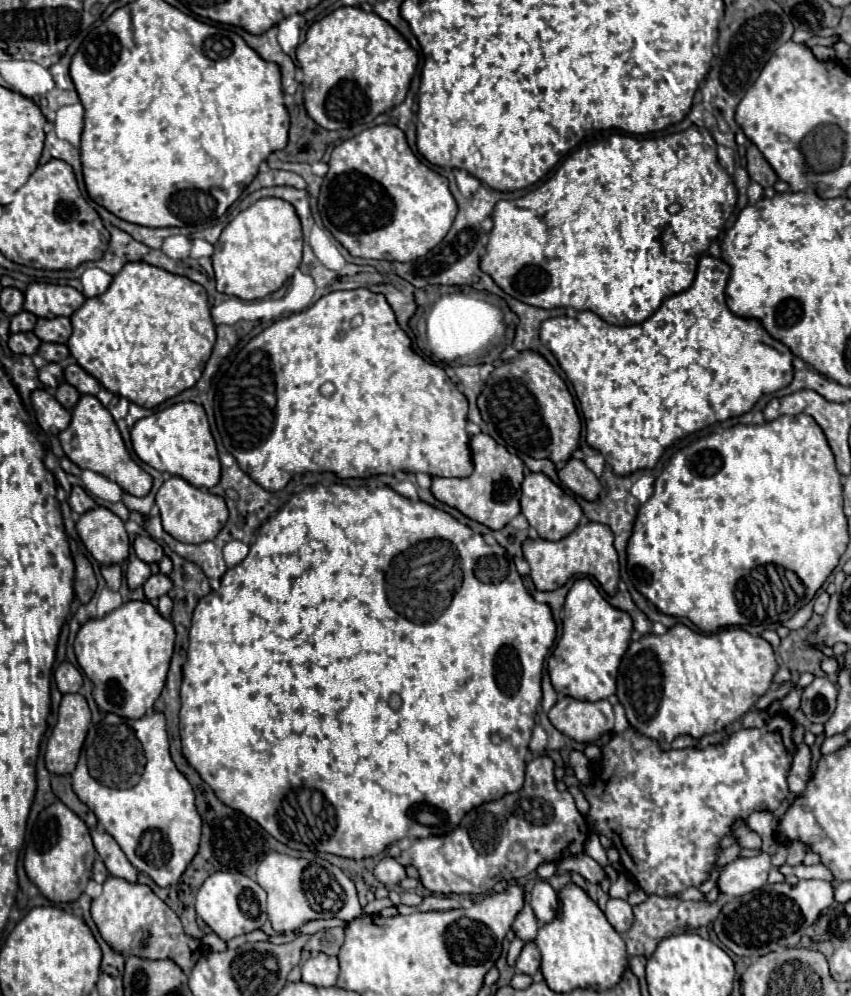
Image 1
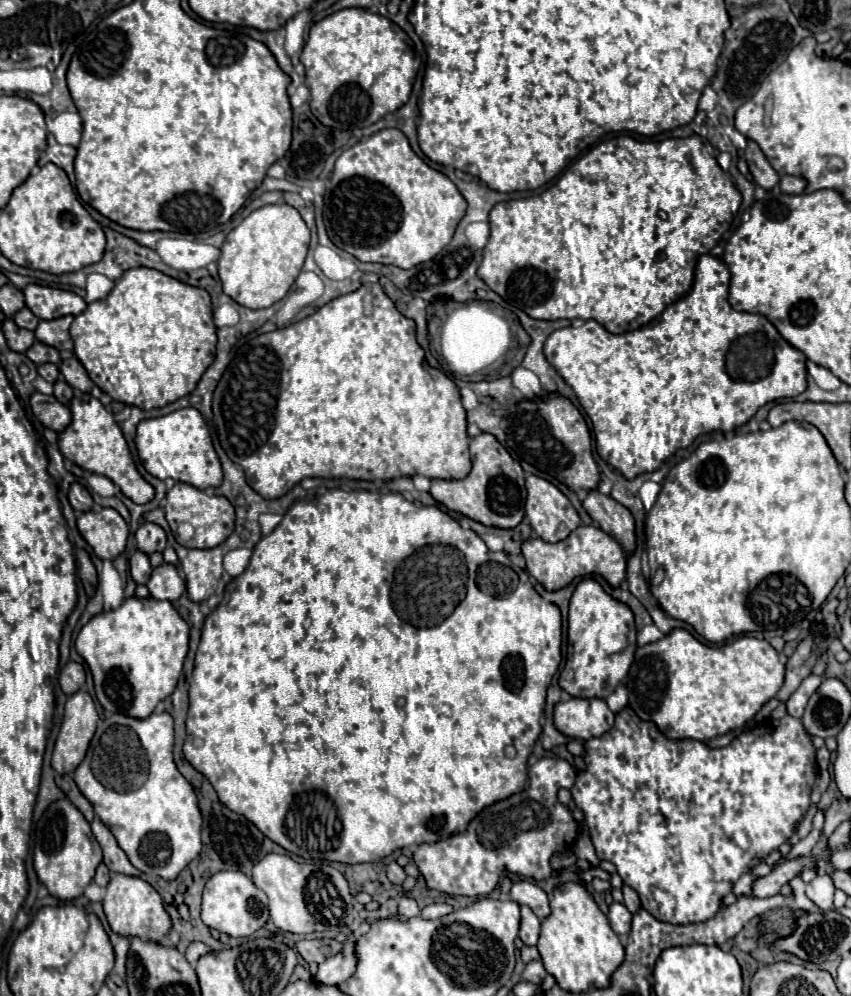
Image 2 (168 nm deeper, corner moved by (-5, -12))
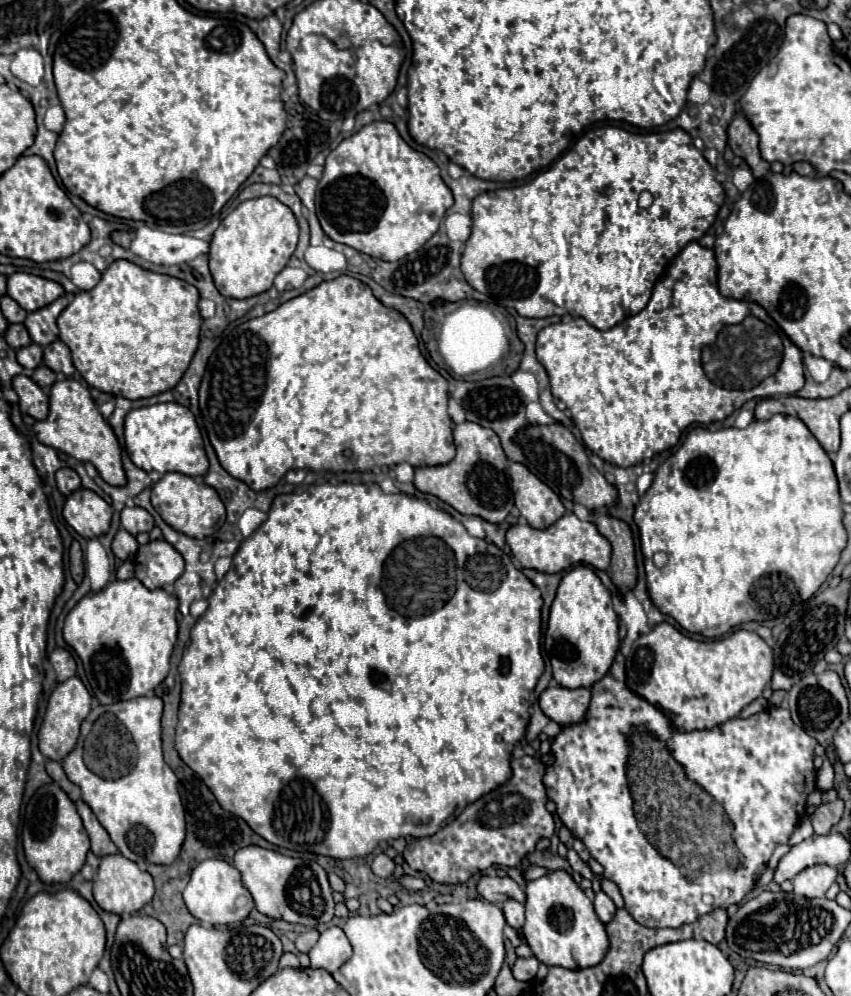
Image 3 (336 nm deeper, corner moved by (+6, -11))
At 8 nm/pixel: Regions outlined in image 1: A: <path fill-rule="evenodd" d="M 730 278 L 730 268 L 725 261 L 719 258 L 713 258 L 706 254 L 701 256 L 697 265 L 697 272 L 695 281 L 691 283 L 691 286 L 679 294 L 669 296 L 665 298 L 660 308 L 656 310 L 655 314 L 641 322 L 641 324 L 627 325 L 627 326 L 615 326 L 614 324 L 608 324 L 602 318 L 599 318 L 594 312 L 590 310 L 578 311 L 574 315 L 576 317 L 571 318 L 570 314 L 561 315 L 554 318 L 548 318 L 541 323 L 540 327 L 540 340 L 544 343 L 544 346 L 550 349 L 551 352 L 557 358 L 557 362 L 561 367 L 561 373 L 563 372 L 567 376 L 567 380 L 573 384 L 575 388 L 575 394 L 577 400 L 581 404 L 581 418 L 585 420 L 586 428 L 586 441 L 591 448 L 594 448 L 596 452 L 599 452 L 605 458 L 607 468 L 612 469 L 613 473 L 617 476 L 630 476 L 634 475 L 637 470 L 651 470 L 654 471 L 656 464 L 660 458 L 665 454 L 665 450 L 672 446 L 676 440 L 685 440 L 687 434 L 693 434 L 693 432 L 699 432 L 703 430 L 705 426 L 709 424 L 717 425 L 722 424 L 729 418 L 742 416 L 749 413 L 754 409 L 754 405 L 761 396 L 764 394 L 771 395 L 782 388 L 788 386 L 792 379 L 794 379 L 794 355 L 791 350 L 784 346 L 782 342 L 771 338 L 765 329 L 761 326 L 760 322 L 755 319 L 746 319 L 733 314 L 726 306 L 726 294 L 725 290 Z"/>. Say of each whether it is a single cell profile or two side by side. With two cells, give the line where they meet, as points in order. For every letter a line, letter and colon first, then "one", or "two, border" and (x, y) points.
A: one

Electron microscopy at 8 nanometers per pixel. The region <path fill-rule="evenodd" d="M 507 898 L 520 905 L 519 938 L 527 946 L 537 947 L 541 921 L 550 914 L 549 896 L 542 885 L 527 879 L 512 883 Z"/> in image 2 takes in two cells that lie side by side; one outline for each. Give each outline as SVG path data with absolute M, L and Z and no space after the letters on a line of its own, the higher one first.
M520 879L515 884L512 883L507 898L519 905L529 906L541 921L550 914L549 896L544 892L542 885L533 881Z
M520 905L520 915L519 938L522 939L524 945L537 947L541 920L526 905Z

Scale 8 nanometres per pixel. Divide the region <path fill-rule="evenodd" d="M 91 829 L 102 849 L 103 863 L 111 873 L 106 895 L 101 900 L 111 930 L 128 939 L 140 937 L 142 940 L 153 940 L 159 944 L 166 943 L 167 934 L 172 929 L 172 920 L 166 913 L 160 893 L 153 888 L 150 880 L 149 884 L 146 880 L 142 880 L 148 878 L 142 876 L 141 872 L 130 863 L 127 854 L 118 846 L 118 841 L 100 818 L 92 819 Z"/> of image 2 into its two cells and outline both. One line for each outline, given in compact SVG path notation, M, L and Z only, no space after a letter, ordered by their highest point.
M95 817L92 819L91 829L102 849L103 863L108 867L110 873L121 873L131 876L142 875L130 863L127 854L118 846L118 841L114 838L109 828L100 821L100 818Z
M111 873L107 884L106 895L101 900L103 910L111 930L125 936L125 938L140 937L142 940L153 940L159 944L166 943L169 930L172 929L172 920L166 913L160 893L153 888L152 882L142 875L131 876L128 874Z

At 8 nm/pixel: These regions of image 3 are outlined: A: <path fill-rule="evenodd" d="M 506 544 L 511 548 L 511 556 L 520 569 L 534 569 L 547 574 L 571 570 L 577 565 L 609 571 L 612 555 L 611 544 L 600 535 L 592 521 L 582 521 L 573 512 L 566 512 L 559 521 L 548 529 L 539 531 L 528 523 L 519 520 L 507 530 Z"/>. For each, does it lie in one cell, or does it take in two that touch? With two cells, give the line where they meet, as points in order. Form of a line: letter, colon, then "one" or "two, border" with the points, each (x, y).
A: one

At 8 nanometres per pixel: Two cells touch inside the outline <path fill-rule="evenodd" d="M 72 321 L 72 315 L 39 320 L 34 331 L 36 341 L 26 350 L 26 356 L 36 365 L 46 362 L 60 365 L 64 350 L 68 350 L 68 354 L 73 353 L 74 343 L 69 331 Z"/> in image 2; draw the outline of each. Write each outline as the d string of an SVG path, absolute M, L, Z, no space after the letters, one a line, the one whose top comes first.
M72 315L54 320L39 320L34 331L35 339L43 344L48 344L48 346L53 346L59 352L65 353L64 350L68 350L68 354L72 354L74 343L69 331L72 321Z
M37 340L26 350L25 354L36 365L46 362L60 365L60 361L63 357L62 352L59 352L56 348L53 348L53 346L48 346L48 344L43 344L43 342Z

